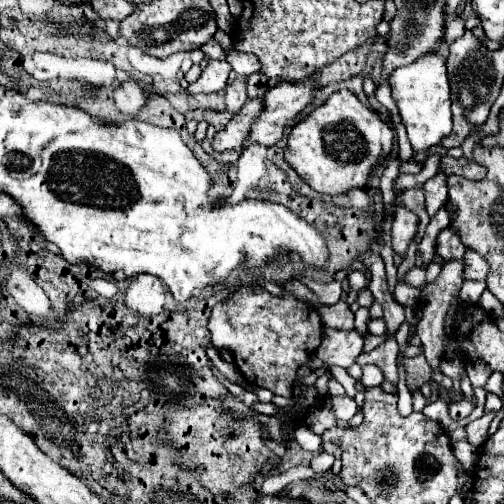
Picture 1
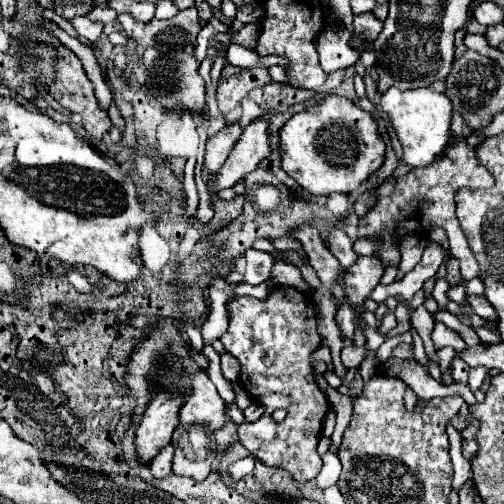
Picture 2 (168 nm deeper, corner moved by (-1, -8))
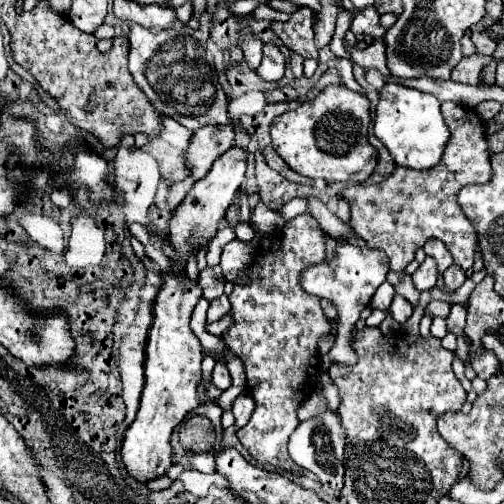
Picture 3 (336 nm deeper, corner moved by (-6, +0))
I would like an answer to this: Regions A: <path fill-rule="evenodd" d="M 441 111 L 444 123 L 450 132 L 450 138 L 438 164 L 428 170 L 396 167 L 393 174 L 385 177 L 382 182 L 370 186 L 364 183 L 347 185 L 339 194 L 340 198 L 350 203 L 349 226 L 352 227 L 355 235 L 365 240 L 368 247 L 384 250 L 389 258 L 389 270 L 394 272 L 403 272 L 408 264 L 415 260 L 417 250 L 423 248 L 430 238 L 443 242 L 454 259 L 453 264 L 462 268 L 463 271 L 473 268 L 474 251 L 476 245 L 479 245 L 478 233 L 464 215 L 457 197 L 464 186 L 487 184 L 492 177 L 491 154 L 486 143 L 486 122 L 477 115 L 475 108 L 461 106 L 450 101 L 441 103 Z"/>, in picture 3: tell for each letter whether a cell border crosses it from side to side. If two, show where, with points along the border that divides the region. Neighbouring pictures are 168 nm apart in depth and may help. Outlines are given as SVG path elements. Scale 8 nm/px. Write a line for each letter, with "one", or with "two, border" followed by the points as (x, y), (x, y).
A: one

